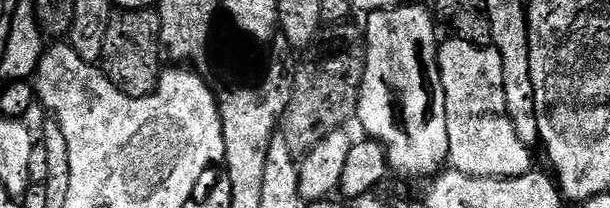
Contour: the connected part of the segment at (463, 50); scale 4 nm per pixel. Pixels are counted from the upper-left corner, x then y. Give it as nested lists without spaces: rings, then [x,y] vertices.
[[[461,38],[441,41],[436,51],[440,65],[442,88],[446,92],[446,136],[450,140],[448,162],[451,169],[475,178],[517,178],[534,168],[533,151],[514,132],[514,124],[506,112],[506,88],[502,84],[502,56],[492,46],[475,46]]]

